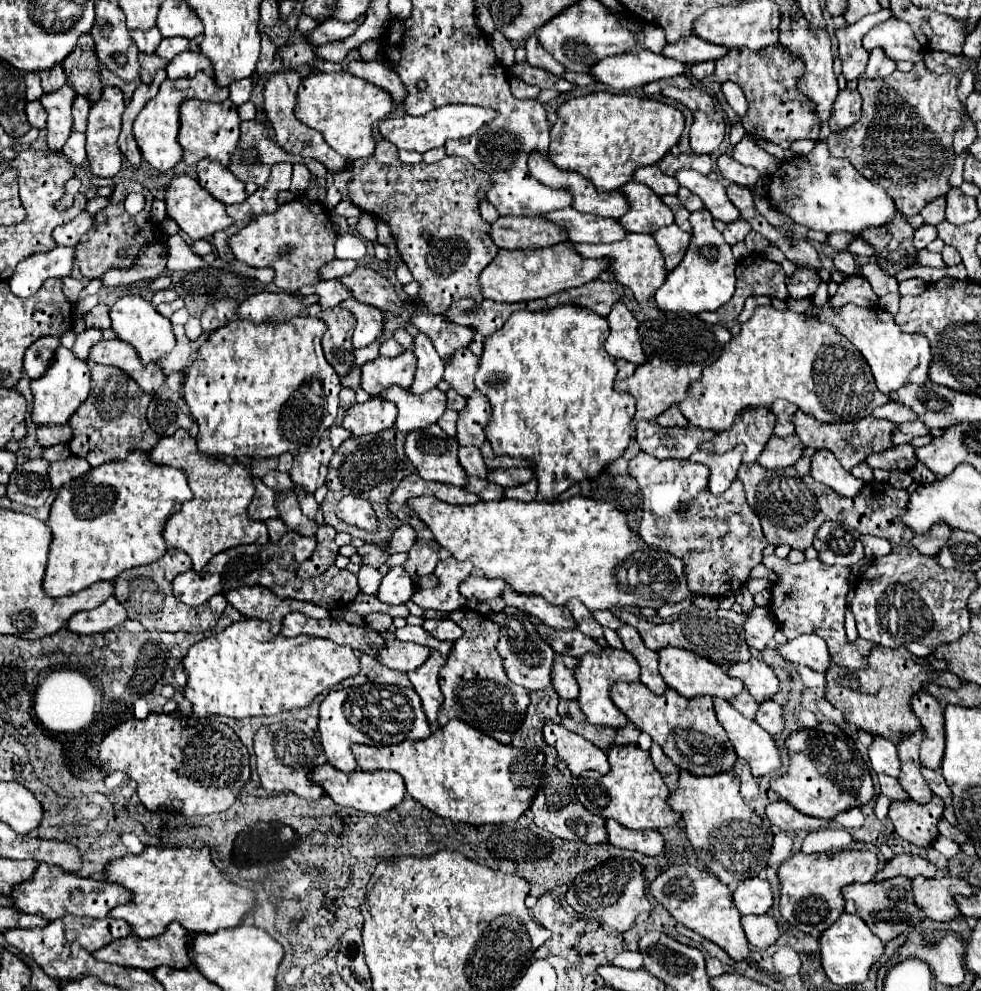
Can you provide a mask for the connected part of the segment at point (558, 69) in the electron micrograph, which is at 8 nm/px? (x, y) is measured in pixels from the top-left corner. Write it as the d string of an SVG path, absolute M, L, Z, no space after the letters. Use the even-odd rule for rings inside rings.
M529 35L527 43L525 43L525 51L527 51L527 63L533 67L541 67L551 71L553 75L561 75L565 71L565 67L561 67L561 63L557 63L539 43L539 39L535 35Z

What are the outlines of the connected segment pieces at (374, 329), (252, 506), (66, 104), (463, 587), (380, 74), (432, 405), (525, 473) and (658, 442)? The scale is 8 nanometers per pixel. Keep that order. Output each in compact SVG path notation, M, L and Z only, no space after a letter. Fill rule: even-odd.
M353 297L345 299L341 303L341 307L349 309L353 313L353 317L357 319L355 333L351 337L355 349L369 345L377 337L383 335L383 313L377 307L369 307L365 303L357 303L357 299L353 299Z
M253 477L253 483L255 483L255 497L249 503L249 519L265 521L265 519L277 517L277 509L275 509L277 493L265 487L259 477Z
M63 85L61 89L53 93L45 93L41 99L41 105L47 111L47 143L49 151L57 153L65 145L65 139L71 133L71 105L75 101L75 91L69 85Z
M467 577L461 585L459 585L459 593L467 599L477 599L477 601L485 601L485 599L495 599L501 597L501 591L507 587L507 583L503 579L485 579L485 577Z
M351 59L347 63L347 69L355 77L361 77L361 79L365 79L365 81L381 87L381 89L385 89L393 97L393 101L397 101L397 103L399 103L399 99L405 97L405 87L403 87L401 79L397 79L397 73L385 61Z
M391 385L391 387L385 387L385 391L381 391L381 397L387 401L393 401L397 405L399 415L397 415L395 427L401 433L415 431L415 429L437 423L437 419L447 409L445 393L439 389L429 389L423 395L415 395L409 389ZM399 393L401 393L401 397L399 397Z
M511 467L511 469L491 469L487 481L497 483L501 487L517 487L527 483L533 477L533 471L527 467Z
M637 421L637 443L641 451L657 459L689 459L693 451L715 433L709 429L687 427L661 427L655 421Z

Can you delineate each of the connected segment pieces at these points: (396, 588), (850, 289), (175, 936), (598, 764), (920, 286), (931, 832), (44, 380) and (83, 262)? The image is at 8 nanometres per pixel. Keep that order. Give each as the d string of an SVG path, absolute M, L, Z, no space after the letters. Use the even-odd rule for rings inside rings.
M393 567L381 581L381 589L377 591L377 599L387 605L401 605L411 599L415 593L413 579L405 575L403 567Z
M851 275L851 277L845 277L843 283L839 283L835 297L831 297L833 307L843 307L845 303L871 307L877 303L877 295L873 293L873 289L865 277Z
M175 921L159 937L141 939L137 935L127 935L125 939L113 941L113 943L105 945L103 949L95 951L93 957L97 961L103 961L103 963L115 963L115 965L123 965L123 967L137 967L137 969L143 969L143 971L149 971L149 973L155 971L161 965L173 967L173 969L187 969L187 967L191 967L191 957L189 957L191 939L193 939L193 935L181 923Z
M545 721L543 725L543 737L547 745L555 747L559 753L559 759L565 761L569 771L577 777L585 769L599 771L605 775L609 771L607 753L583 739L581 735L567 731L563 725L557 725L553 721Z
M911 278L899 282L900 295L919 295L927 289L927 283L920 278Z
M937 795L931 797L929 803L913 803L913 801L893 801L889 805L889 819L895 825L895 831L915 843L915 845L929 845L929 839L937 837L937 821L941 819L943 803Z
M59 347L55 351L53 361L49 363L47 371L39 379L31 381L31 391L33 391L33 397L35 397L31 419L37 425L67 423L69 415L73 415L73 411L77 411L77 407L87 399L89 379L91 379L91 371L89 371L87 361L81 361L71 349Z
M121 181L119 185L115 185L111 197L109 197L109 205L101 211L95 213L93 219L93 227L81 237L81 243L75 249L75 259L79 263L79 269L83 273L83 277L87 279L97 279L101 277L107 269L127 269L131 267L133 259L137 257L137 253L151 241L151 239L159 239L159 229L157 225L153 225L147 219L149 209L143 209L139 215L129 215L123 207L125 197L135 191L135 181ZM125 249L127 257L119 257L119 251Z

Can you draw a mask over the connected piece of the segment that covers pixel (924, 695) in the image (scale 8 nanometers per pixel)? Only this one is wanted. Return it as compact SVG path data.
M921 689L917 695L911 697L911 709L921 721L923 727L923 741L919 747L919 759L923 767L939 771L941 755L945 751L945 729L943 729L943 707L929 695L925 689Z

